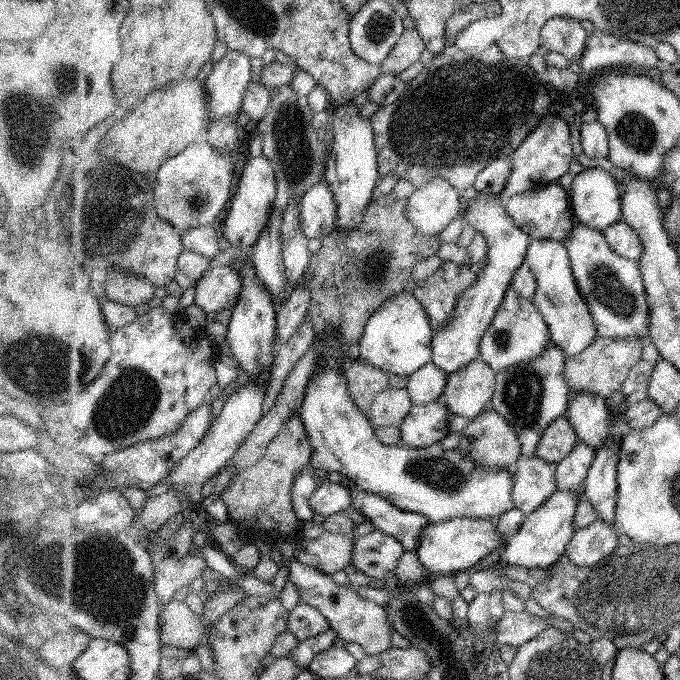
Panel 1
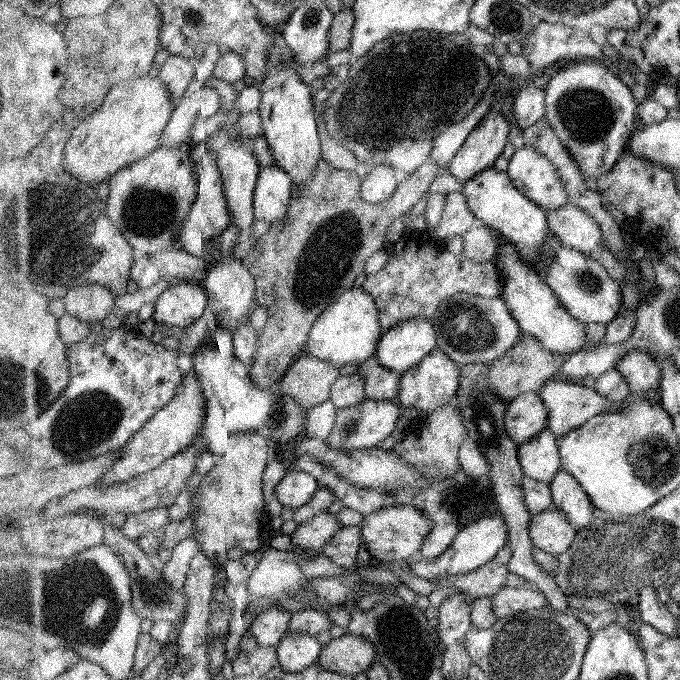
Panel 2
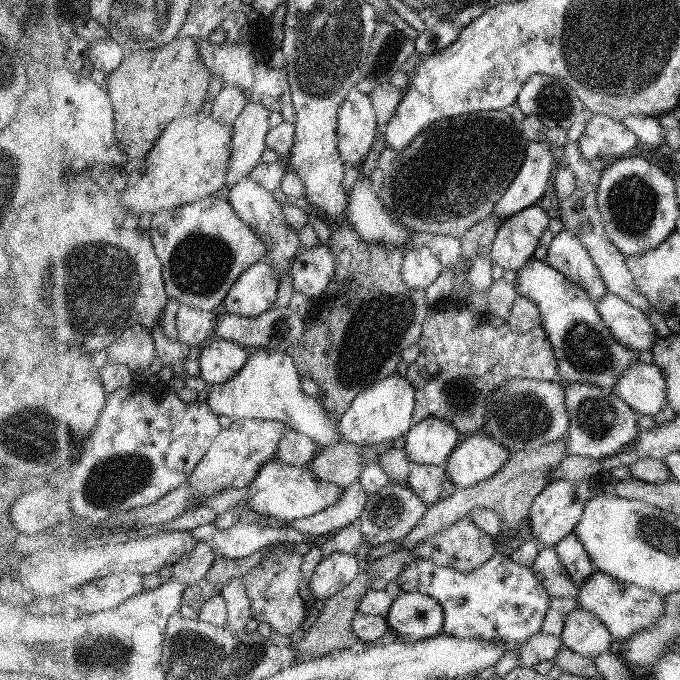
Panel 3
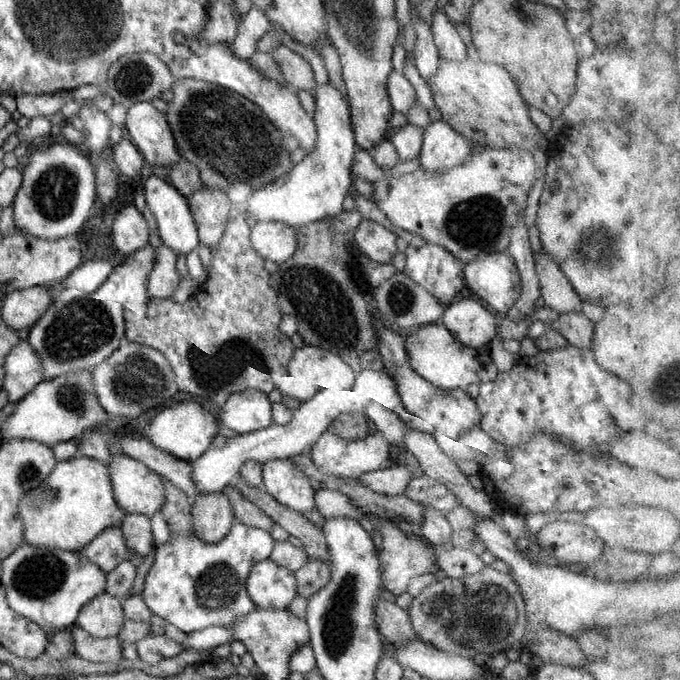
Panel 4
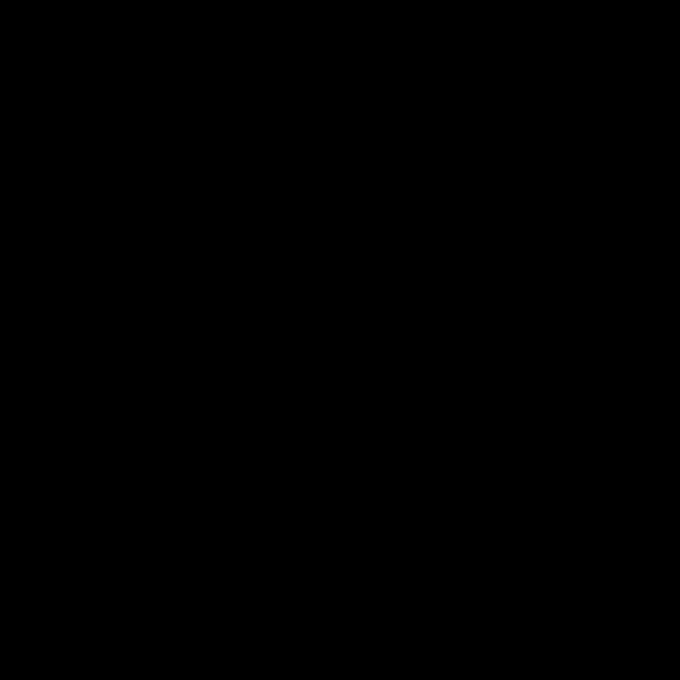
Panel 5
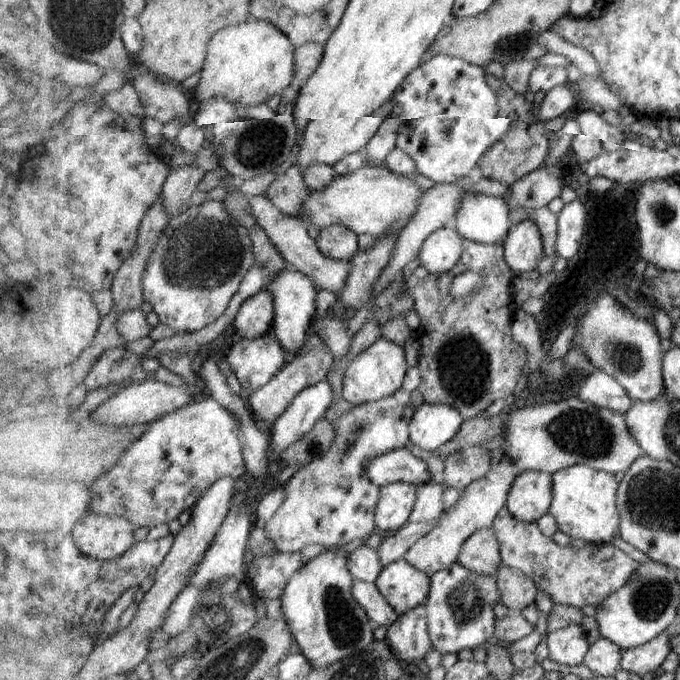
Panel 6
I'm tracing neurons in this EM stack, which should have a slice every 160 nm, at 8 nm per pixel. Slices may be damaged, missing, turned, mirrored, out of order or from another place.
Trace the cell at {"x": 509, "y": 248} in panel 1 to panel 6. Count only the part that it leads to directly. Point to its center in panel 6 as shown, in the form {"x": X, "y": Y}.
{"x": 435, "y": 425}

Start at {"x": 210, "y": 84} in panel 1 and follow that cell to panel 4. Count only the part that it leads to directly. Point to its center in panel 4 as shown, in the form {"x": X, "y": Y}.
{"x": 444, "y": 37}

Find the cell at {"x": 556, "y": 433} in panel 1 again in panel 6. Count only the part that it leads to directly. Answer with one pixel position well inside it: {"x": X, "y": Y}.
{"x": 532, "y": 496}

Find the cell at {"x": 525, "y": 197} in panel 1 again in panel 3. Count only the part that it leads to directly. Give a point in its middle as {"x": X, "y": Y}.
{"x": 587, "y": 351}

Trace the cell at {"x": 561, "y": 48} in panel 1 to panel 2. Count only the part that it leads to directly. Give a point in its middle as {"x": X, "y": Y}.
{"x": 504, "y": 16}

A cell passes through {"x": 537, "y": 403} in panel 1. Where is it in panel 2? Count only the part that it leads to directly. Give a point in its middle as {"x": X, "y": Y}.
{"x": 484, "y": 412}

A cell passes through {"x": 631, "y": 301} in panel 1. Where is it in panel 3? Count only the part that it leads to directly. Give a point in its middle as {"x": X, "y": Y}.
{"x": 643, "y": 387}

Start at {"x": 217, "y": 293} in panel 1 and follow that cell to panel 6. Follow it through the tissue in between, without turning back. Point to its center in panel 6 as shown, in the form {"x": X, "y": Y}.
{"x": 257, "y": 318}

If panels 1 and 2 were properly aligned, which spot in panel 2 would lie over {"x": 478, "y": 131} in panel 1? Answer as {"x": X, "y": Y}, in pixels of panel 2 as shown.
{"x": 416, "y": 111}

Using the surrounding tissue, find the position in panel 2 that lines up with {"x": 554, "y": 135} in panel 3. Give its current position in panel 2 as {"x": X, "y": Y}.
{"x": 514, "y": 54}

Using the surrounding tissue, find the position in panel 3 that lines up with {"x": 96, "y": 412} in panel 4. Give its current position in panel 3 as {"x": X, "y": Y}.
{"x": 583, "y": 445}

